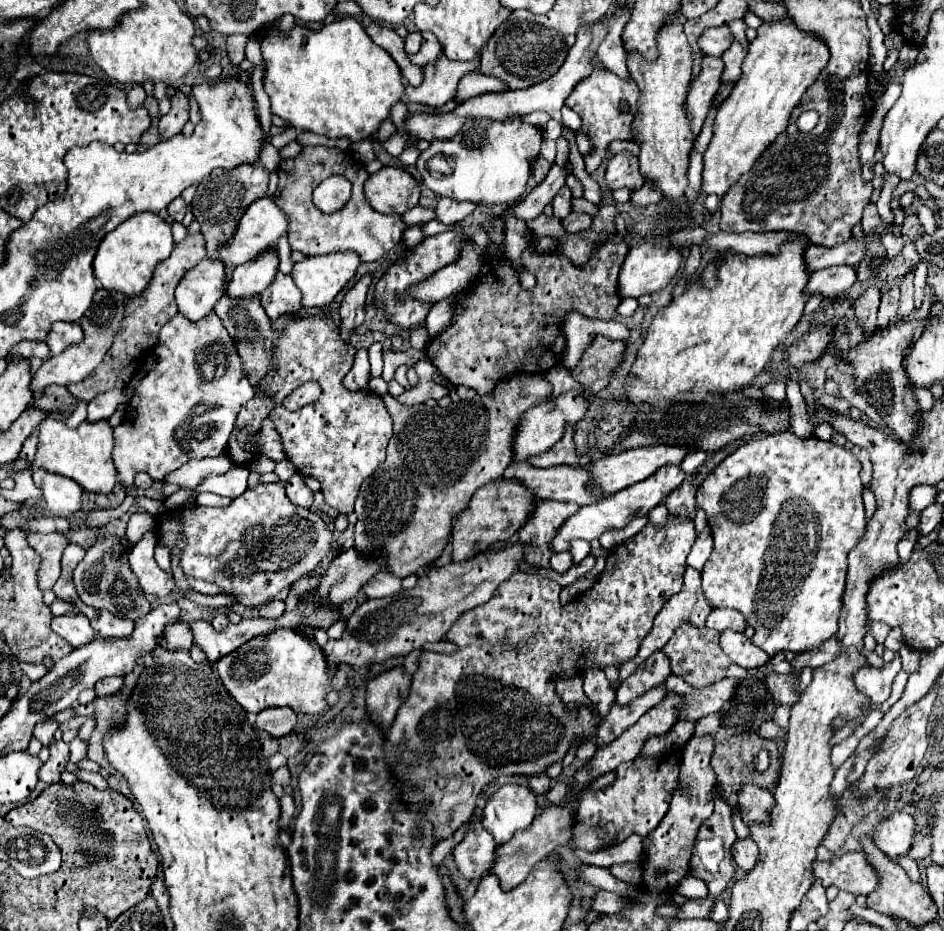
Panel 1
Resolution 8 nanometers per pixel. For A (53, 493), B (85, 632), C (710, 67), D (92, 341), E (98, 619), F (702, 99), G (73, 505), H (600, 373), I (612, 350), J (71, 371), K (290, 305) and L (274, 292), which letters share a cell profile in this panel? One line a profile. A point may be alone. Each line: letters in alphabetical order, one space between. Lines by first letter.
A G
B
C F
D J
E
H I
K L

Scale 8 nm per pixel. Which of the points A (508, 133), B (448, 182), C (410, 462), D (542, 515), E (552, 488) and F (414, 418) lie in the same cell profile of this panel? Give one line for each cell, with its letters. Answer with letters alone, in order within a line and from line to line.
A B
C F
D
E

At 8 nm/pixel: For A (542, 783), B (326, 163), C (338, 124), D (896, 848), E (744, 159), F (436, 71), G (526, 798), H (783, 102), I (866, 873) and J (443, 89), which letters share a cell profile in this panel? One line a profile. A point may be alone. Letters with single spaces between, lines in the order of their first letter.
A
B
C
D
E H
F J
G
I

